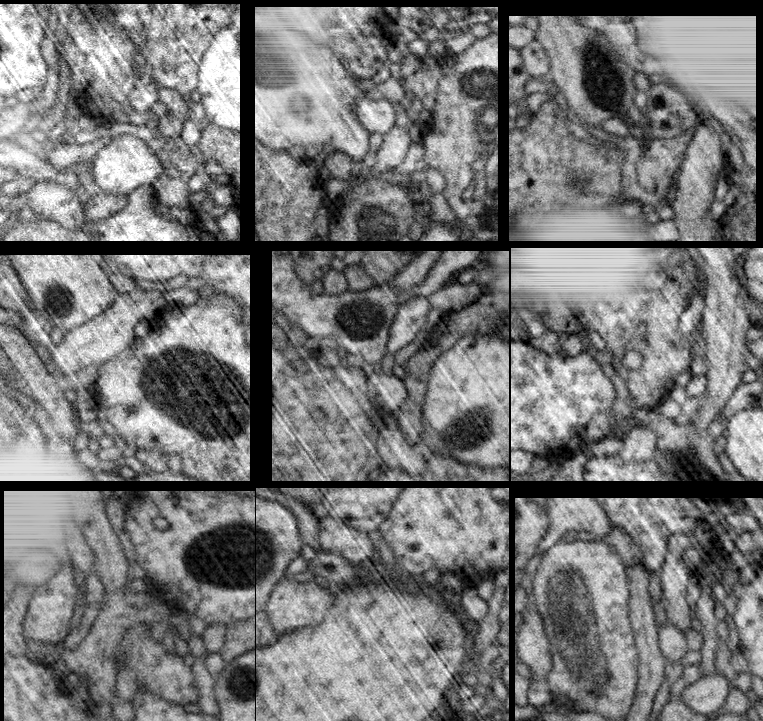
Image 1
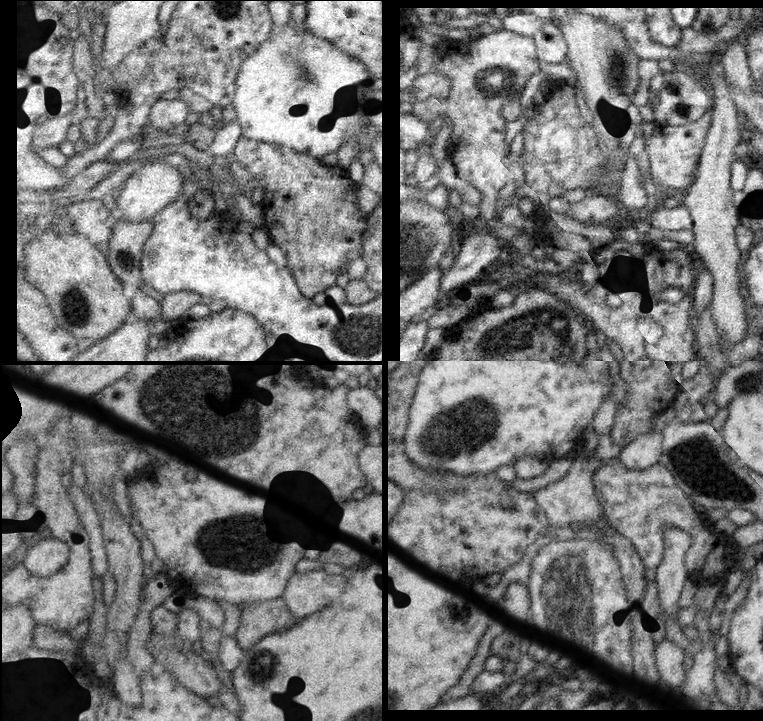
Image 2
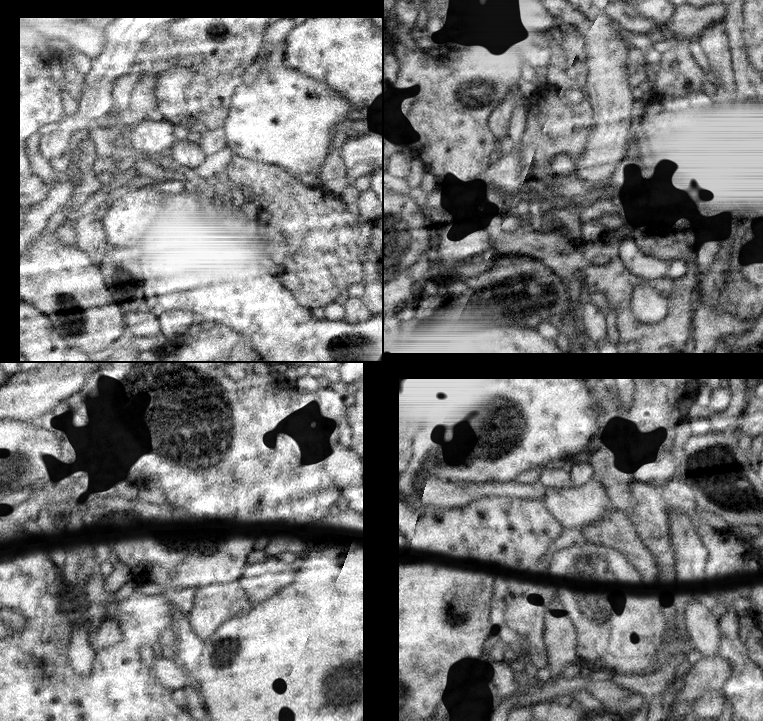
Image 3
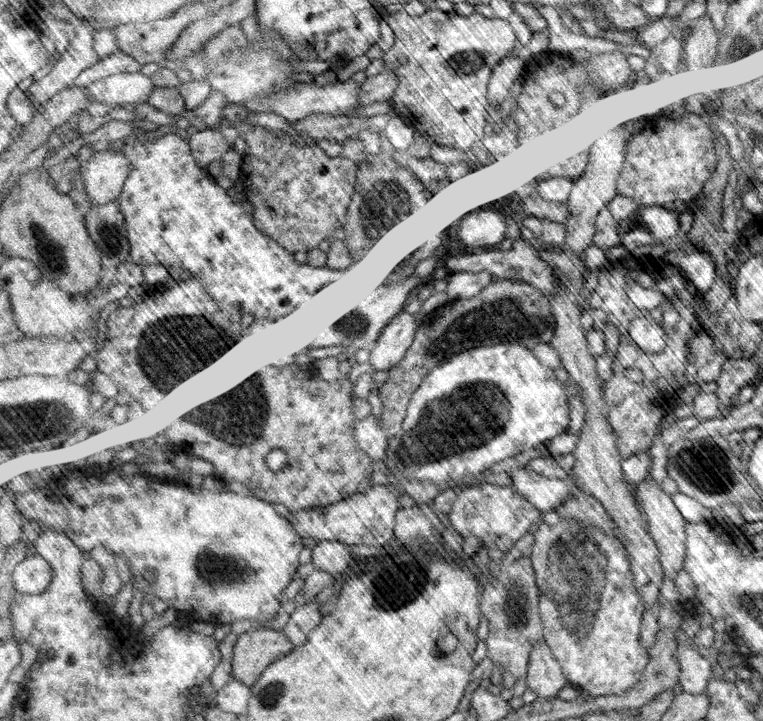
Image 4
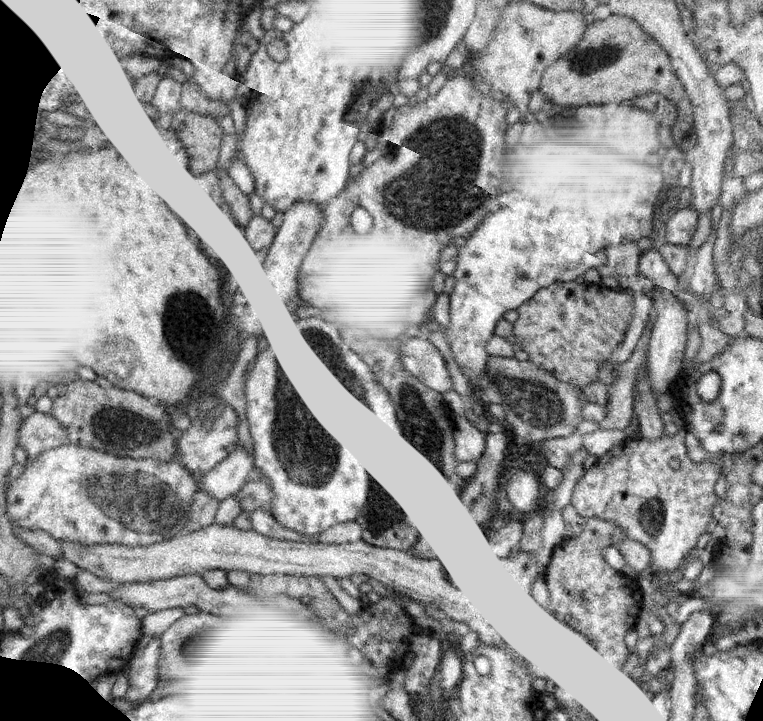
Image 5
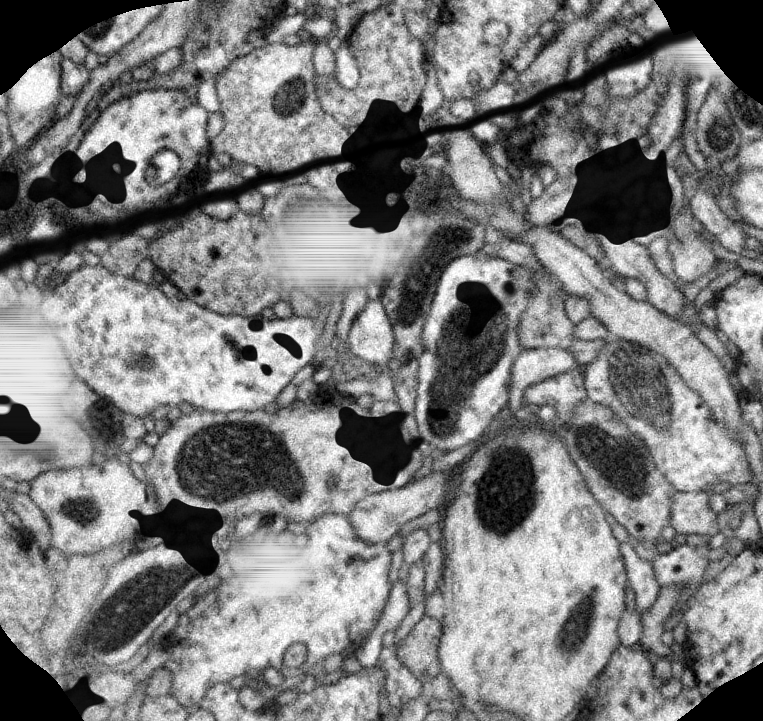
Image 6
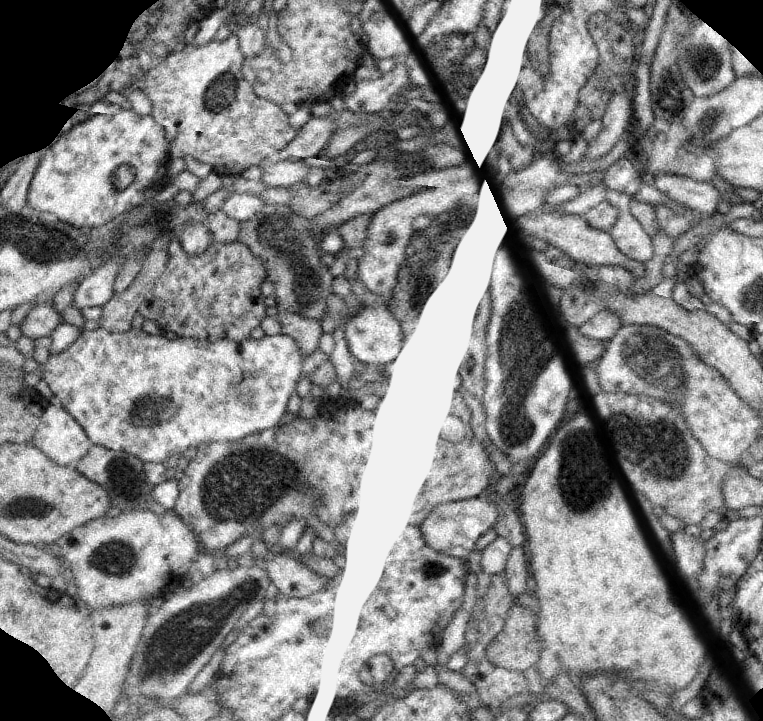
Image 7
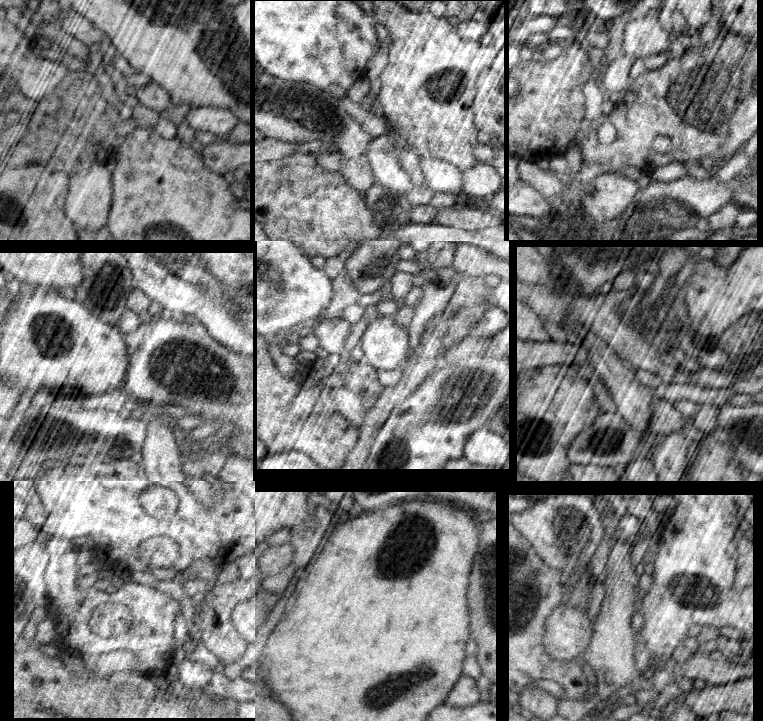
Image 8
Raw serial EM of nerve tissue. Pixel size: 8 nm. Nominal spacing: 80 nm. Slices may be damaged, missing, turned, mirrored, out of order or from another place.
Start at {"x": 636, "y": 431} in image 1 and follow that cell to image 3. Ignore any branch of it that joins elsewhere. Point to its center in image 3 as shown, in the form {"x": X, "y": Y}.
{"x": 661, "y": 469}

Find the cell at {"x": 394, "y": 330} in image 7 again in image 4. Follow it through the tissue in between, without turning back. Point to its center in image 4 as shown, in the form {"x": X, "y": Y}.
{"x": 388, "y": 352}

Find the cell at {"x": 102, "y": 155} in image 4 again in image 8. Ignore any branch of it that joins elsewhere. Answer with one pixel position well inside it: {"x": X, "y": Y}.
{"x": 89, "y": 204}

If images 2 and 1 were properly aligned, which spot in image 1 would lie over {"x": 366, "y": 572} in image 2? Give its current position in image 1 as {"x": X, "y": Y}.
{"x": 349, "y": 585}

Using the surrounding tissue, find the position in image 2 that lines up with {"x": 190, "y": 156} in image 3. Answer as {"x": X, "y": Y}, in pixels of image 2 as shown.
{"x": 198, "y": 133}

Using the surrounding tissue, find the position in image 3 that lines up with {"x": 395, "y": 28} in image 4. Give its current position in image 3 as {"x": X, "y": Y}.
{"x": 397, "y": 57}

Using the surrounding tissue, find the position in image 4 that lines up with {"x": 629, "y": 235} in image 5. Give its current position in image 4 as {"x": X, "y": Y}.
{"x": 187, "y": 145}

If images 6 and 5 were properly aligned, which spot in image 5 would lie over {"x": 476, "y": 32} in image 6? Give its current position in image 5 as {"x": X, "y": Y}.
{"x": 507, "y": 702}

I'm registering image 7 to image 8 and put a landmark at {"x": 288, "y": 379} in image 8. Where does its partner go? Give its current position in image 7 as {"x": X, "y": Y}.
{"x": 328, "y": 439}

